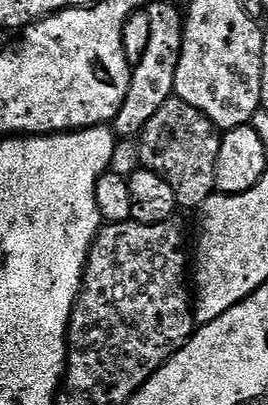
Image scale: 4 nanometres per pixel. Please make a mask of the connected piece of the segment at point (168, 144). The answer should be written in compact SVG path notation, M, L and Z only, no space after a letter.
M171 99L148 119L137 138L138 159L143 169L151 169L168 187L172 187L175 202L186 209L205 206L215 192L216 159L220 155L222 138L217 125L214 125L188 103Z

